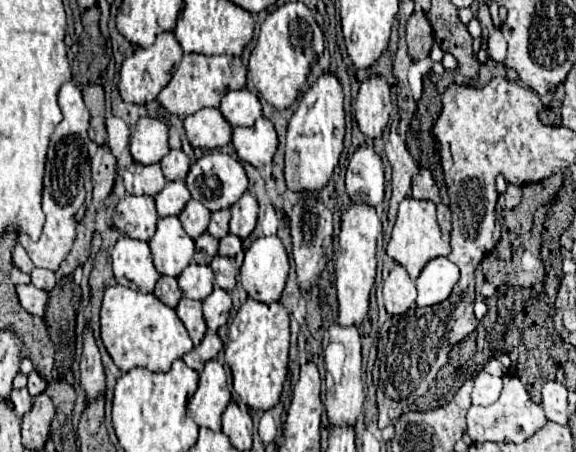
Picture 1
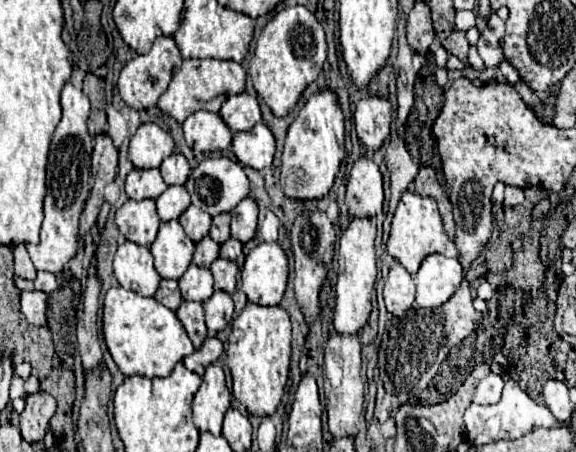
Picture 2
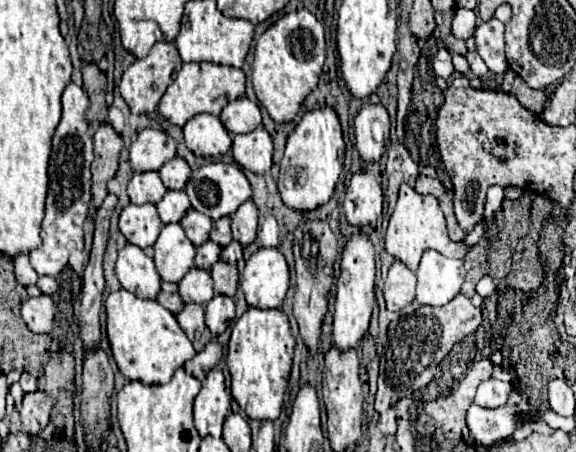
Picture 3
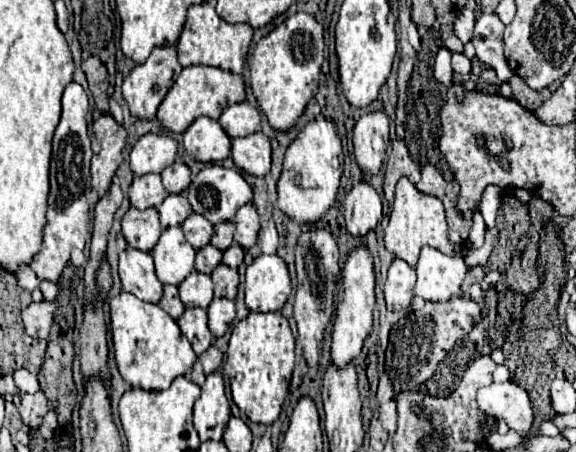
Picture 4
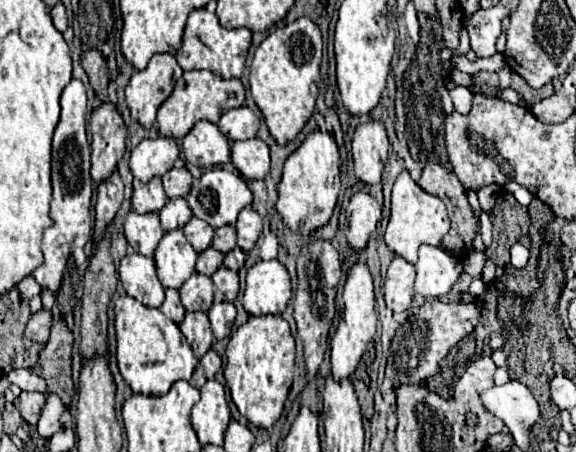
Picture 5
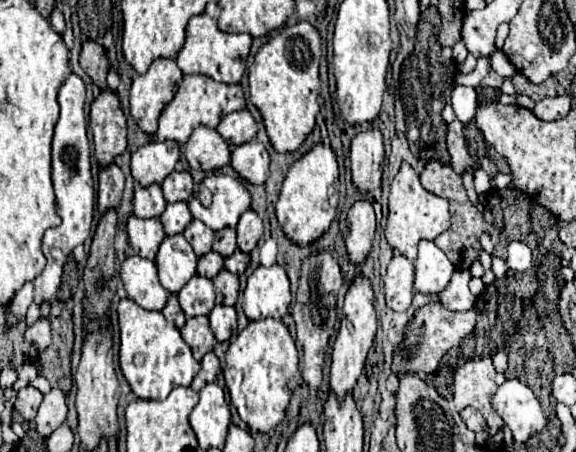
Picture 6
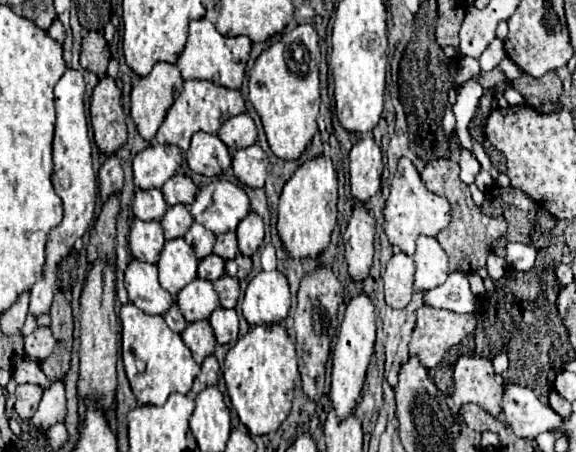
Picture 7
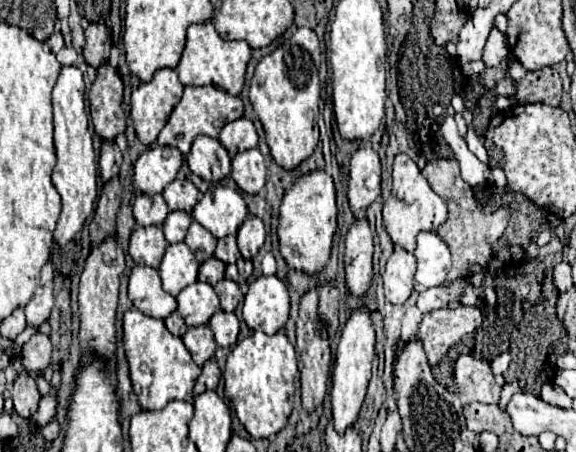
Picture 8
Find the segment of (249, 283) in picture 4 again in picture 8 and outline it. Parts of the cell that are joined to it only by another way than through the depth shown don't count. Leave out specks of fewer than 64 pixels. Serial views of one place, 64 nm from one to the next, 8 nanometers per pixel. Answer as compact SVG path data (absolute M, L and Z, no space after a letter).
M276 276L256 278L242 306L242 316L252 330L264 330L266 334L276 334L284 328L290 310L290 296L286 284Z

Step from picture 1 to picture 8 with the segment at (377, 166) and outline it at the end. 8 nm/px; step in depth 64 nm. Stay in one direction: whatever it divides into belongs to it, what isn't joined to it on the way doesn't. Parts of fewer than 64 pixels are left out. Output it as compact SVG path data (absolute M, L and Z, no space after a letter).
M366 218L356 220L346 234L346 284L356 296L364 296L372 280L372 230Z

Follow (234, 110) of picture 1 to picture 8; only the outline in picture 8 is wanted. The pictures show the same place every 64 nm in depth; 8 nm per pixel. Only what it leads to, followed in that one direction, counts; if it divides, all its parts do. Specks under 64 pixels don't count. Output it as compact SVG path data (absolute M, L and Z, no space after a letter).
M238 118L238 120L232 120L228 122L218 140L222 142L222 146L234 156L238 152L244 152L244 150L250 150L250 148L256 148L258 146L258 134L256 134L256 128L254 124L248 120L248 118Z

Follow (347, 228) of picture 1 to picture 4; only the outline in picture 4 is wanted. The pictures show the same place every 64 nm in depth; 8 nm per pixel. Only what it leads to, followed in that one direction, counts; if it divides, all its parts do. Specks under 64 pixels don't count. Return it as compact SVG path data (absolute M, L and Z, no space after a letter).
M360 244L348 252L342 266L342 282L338 284L338 304L332 330L332 362L336 366L348 364L352 358L360 354L362 344L372 330L374 306L374 262L370 250L364 244Z

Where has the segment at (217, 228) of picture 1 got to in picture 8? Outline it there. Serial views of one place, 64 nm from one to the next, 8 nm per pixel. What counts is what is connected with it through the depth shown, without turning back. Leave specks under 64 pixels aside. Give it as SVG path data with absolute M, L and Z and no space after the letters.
M226 236L224 240L218 240L218 246L216 246L216 254L214 256L218 260L222 260L224 264L236 262L240 258L240 250L236 246L236 236Z

